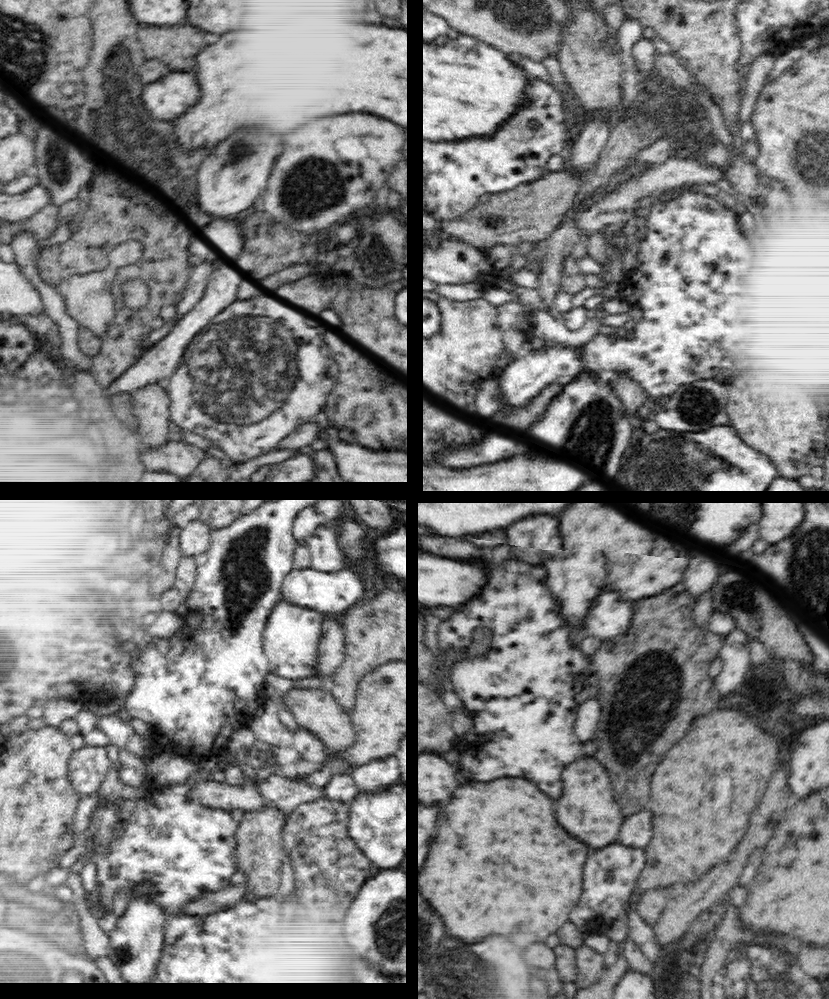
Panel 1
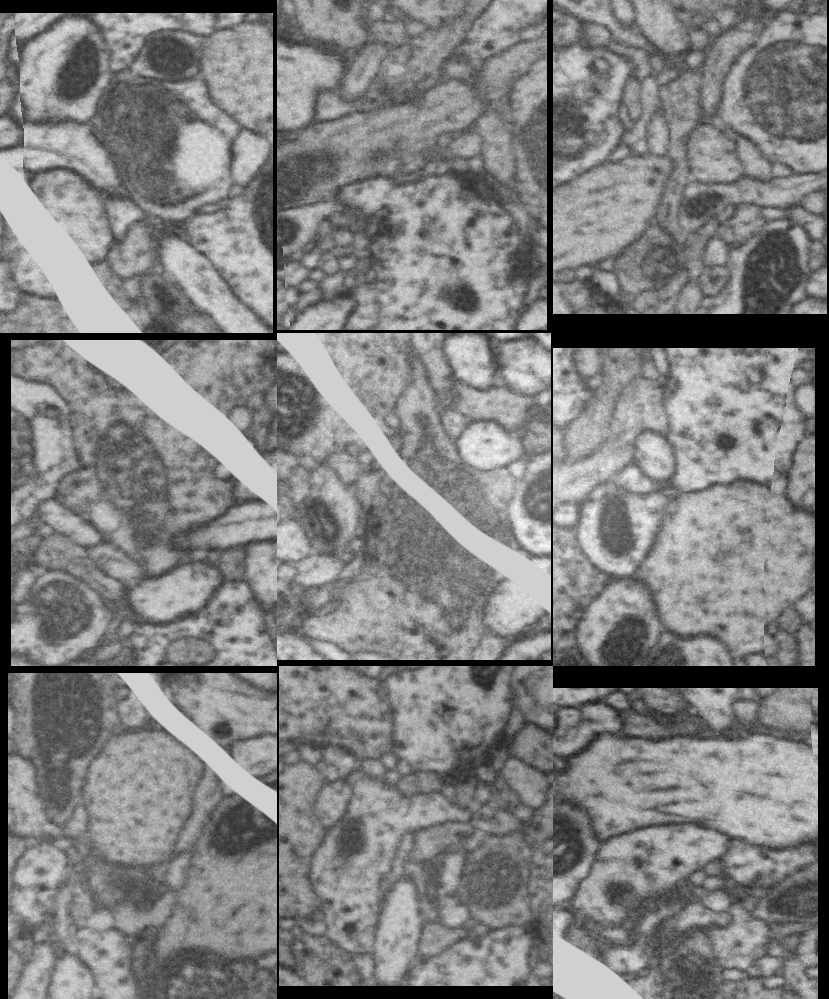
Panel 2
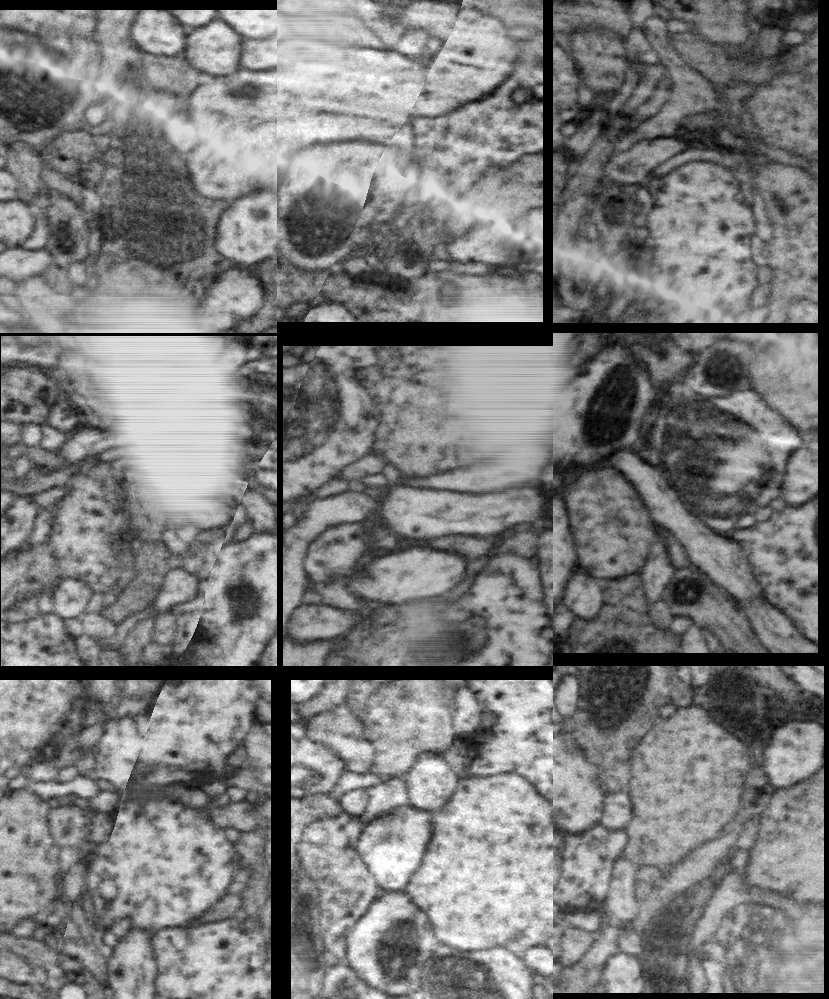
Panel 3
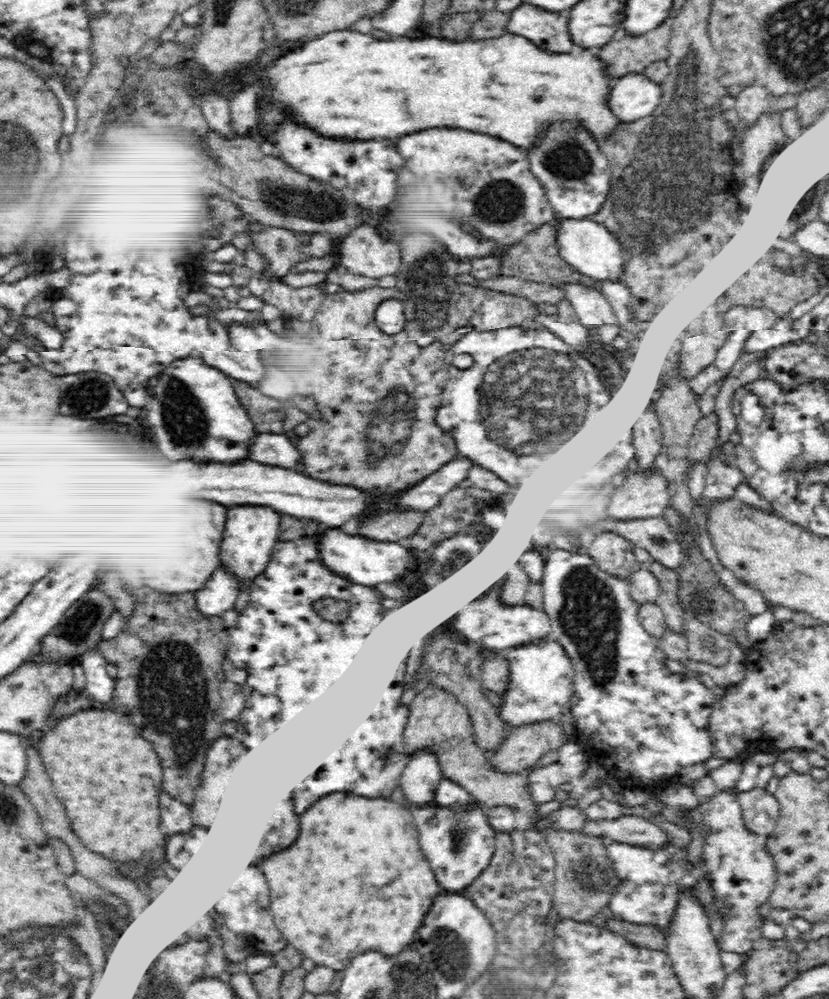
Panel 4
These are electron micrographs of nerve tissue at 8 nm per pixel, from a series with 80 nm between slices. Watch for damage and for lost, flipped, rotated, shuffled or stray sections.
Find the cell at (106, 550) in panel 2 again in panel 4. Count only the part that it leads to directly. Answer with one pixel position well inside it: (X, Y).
(388, 527)

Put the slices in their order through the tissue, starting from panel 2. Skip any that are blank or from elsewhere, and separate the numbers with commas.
2, 4, 1, 3

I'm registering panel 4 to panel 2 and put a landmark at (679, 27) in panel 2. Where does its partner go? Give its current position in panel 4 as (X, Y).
(674, 360)

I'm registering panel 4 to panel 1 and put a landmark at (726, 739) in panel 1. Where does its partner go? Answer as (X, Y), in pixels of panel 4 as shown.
(94, 735)

